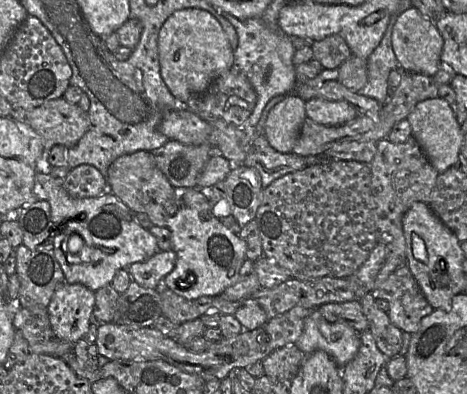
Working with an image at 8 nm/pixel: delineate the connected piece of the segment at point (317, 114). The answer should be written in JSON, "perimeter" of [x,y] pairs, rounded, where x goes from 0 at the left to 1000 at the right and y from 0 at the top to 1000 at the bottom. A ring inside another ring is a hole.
{"perimeter":[[[672,249],[653,259],[657,299],[698,320],[728,320],[764,299],[764,282],[734,256]]]}

